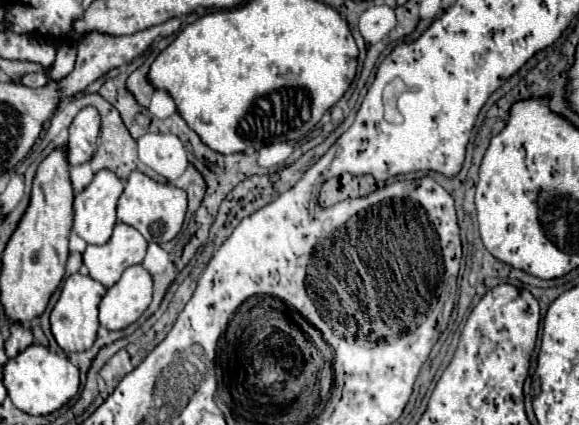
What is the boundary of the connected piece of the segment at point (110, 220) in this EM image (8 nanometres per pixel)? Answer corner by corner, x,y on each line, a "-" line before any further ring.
100,170
92,184
74,198
74,232
88,244
106,244
116,226
116,202
124,192
122,180

